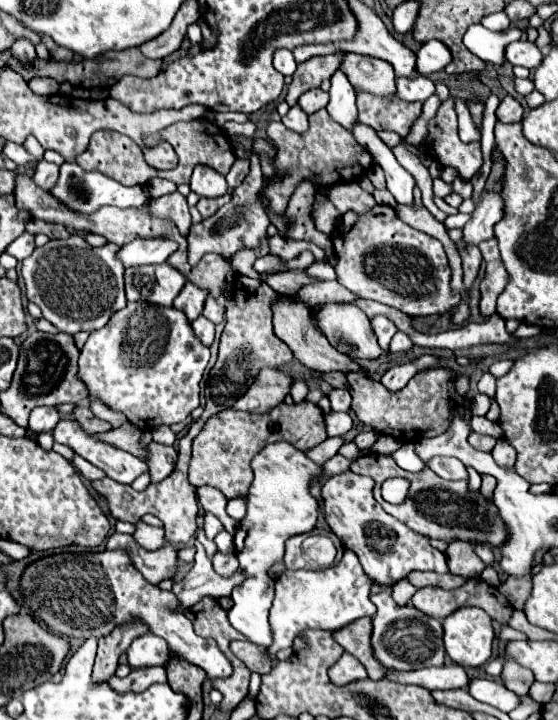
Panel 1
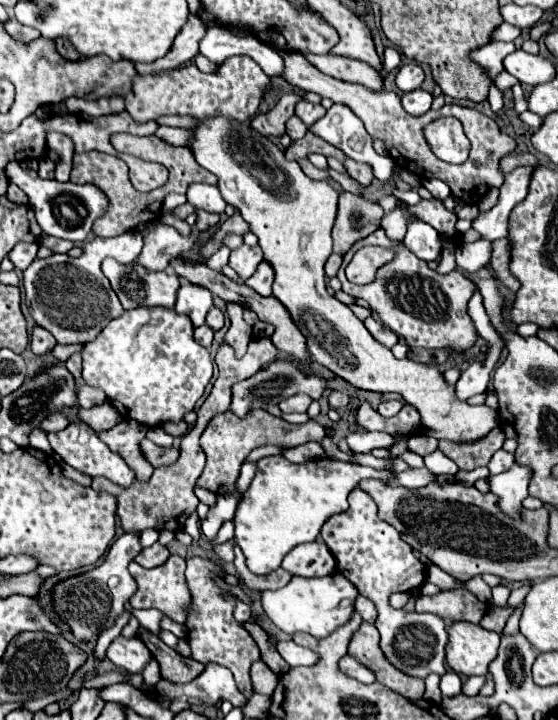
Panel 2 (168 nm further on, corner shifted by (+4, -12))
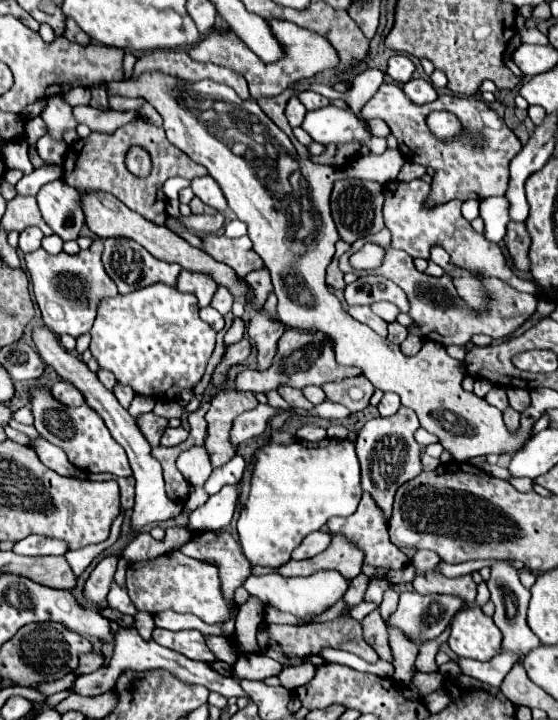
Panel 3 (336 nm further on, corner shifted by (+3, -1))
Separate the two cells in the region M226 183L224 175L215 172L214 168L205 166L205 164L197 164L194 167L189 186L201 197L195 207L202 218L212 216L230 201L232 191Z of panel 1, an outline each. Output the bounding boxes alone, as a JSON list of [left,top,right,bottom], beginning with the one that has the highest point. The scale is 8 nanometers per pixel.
[[189,164,230,198],[195,190,232,219]]

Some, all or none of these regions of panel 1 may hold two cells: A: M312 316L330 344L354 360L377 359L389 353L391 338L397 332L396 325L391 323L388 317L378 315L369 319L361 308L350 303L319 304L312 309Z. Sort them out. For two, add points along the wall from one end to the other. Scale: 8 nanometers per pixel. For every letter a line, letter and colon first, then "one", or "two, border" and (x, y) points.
A: two, border (371, 319), (370, 325), (377, 345), (384, 353)

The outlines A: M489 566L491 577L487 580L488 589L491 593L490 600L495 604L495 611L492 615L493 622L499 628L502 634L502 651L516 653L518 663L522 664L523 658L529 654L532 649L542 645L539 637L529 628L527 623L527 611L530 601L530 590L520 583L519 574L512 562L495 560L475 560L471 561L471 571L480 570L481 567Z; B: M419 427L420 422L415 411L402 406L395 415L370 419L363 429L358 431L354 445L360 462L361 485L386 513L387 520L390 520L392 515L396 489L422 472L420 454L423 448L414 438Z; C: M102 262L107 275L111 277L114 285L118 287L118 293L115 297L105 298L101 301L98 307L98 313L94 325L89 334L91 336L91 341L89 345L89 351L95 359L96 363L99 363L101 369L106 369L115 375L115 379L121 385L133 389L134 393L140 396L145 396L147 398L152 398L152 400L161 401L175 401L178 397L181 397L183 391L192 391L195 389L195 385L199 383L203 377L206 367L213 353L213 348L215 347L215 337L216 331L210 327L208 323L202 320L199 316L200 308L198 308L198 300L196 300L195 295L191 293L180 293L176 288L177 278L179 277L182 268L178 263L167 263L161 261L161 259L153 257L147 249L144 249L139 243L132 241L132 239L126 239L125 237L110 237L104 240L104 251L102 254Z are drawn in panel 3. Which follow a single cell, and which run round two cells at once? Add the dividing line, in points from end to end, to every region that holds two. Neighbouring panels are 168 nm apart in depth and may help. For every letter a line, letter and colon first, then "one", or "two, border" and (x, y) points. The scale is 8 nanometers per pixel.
A: one
B: one
C: two, border (175, 286), (156, 283), (139, 288), (133, 292), (120, 294)

